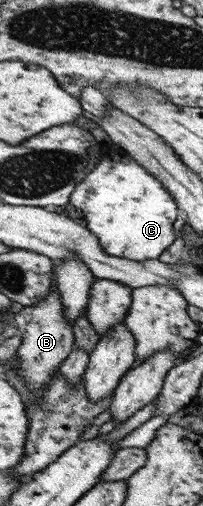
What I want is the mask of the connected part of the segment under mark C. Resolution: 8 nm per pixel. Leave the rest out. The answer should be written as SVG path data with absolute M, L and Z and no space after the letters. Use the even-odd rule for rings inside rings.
M118 149L99 150L94 168L71 190L67 211L83 218L81 223L95 235L107 256L133 262L155 260L177 238L173 234L176 206L169 192L131 156Z

